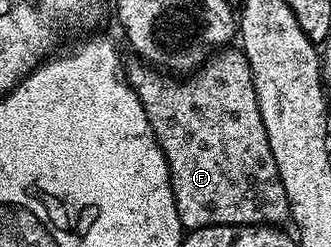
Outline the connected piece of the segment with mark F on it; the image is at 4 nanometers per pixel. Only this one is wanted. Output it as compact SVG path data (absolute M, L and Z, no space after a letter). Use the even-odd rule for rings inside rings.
M227 46L216 51L202 68L186 78L172 78L160 69L146 63L128 63L125 68L127 84L135 91L137 98L141 98L141 106L145 106L145 118L149 118L149 126L153 126L153 134L161 146L167 159L169 174L171 175L171 189L177 206L177 214L181 218L184 229L194 230L213 226L214 224L265 224L268 226L282 225L282 220L288 219L291 207L285 194L285 186L279 177L277 162L273 162L273 150L269 150L269 138L265 134L265 122L261 122L261 106L257 102L257 90L253 86L253 74L249 70L247 55L238 47Z

